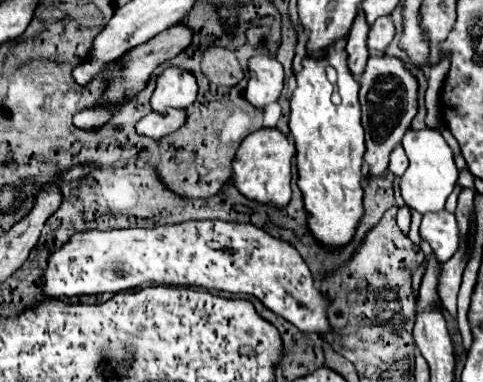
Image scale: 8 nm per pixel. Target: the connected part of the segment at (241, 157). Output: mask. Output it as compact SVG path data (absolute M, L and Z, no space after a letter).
M262 127L254 133L250 133L242 143L236 153L236 159L232 163L234 173L232 181L240 189L242 195L248 199L256 199L260 203L274 203L276 207L284 207L290 197L290 179L292 179L292 161L296 157L296 145L290 137L286 137L282 131L276 127Z

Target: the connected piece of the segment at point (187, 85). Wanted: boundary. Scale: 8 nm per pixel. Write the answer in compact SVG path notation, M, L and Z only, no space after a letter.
M168 65L156 77L156 89L152 93L150 105L158 113L166 113L168 107L190 107L196 99L198 85L190 71Z

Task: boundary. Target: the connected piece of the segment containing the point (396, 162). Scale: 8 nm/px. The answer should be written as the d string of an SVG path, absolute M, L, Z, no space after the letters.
M398 143L398 145L394 147L392 155L390 155L390 171L392 171L394 175L398 175L398 177L400 177L400 175L404 175L406 167L408 167L408 157L406 157L406 153L404 153L402 145Z

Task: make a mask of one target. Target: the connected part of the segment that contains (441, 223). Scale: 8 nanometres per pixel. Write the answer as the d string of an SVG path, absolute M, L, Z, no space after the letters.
M426 213L420 223L420 235L430 243L438 261L448 261L458 249L458 225L452 213Z

